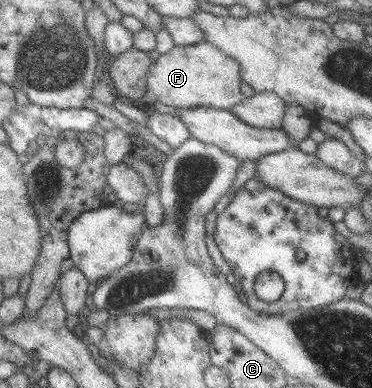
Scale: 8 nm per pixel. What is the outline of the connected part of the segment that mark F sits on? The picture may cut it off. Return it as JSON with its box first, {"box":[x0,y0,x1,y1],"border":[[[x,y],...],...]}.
{"box":[149,40,244,111],"border":[[[208,40],[190,46],[177,45],[158,58],[149,74],[150,94],[160,102],[184,108],[216,107],[232,111],[244,102],[243,64]]]}

